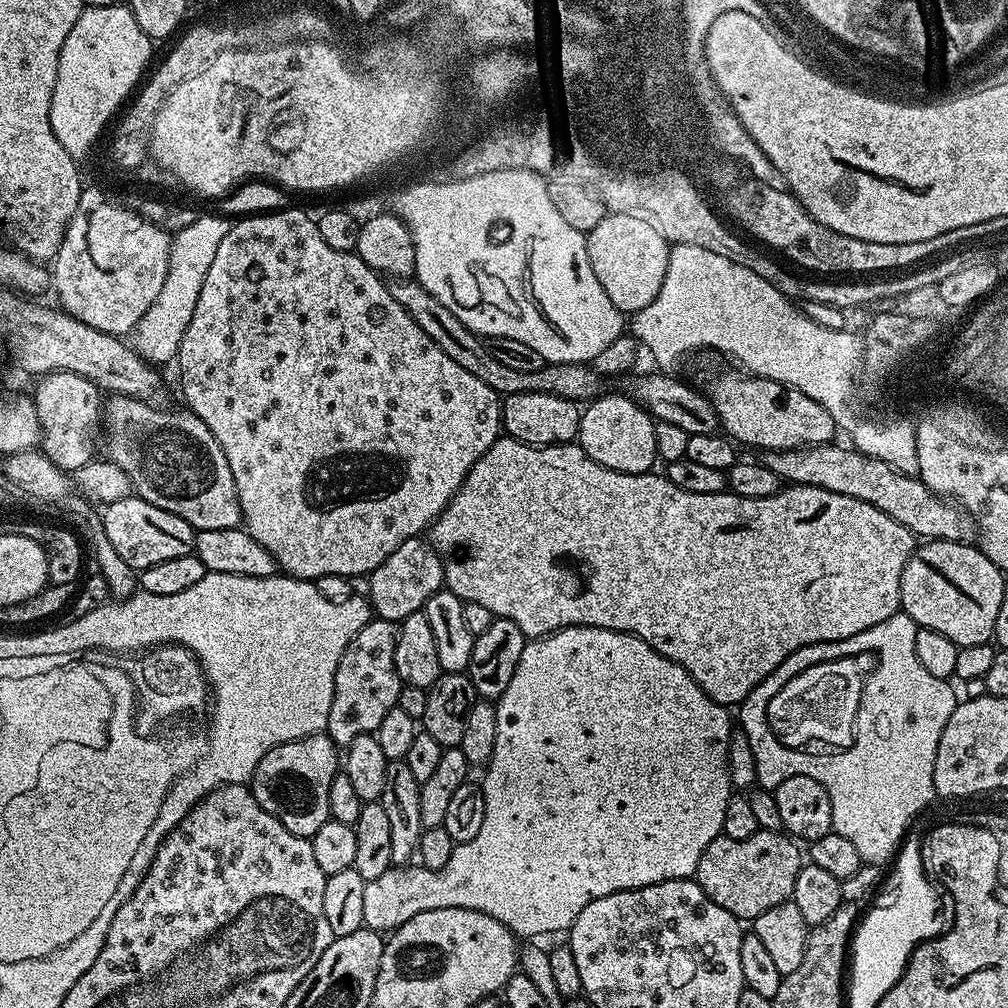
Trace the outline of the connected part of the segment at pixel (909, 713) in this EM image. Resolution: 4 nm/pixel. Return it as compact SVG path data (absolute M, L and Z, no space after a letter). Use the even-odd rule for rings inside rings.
M901 610L886 618L886 622L878 622L878 626L862 630L862 634L825 644L808 644L790 654L790 658L786 658L782 666L774 669L738 708L739 727L746 734L746 738L750 738L750 746L754 749L756 784L761 789L775 790L779 784L786 782L786 778L814 778L814 782L821 784L826 794L830 794L832 831L842 834L842 838L850 838L865 864L887 865L887 860L889 863L895 857L905 839L909 831L908 823L934 800L934 758L938 754L938 738L942 738L942 730L946 730L946 722L950 714L954 714L958 703L957 689L955 692L951 688L953 685L947 680L934 678L934 674L929 674L922 662L918 662L918 654L914 654L916 629L916 623ZM863 652L873 652L876 655L876 676L872 676L872 684L868 684L864 708L860 708L860 744L856 744L856 748L852 748L852 752L848 752L848 756L840 760L816 760L816 756L796 756L796 752L790 751L789 747L779 744L775 731L770 727L770 705L783 693L786 682L802 674L802 670L828 666L833 662L843 661L840 660L843 656L860 656Z

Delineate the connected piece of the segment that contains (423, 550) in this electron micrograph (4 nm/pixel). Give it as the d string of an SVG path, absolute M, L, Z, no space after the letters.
M427 539L407 540L398 546L398 550L394 550L394 554L390 554L390 558L386 558L386 562L382 562L382 566L372 571L366 583L366 596L373 613L379 619L399 622L421 611L424 603L445 587L444 560Z

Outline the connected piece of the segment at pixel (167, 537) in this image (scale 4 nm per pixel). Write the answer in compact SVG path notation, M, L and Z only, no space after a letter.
M131 495L118 502L110 502L103 509L102 531L110 538L110 546L118 550L118 555L132 568L143 570L154 566L154 562L166 562L169 558L182 558L193 555L196 546L196 529L178 514L162 510L141 496Z

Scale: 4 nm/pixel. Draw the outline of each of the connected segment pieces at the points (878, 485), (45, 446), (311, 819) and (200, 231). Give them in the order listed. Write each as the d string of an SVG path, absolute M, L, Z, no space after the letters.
M836 443L811 444L809 448L765 452L762 463L770 470L774 470L774 474L778 474L781 481L789 485L818 486L834 494L846 494L850 498L870 502L870 506L882 510L882 514L890 514L894 522L906 526L912 531L913 536L923 538L925 541L968 542L973 539L972 517L959 504L930 491L920 481L919 475L907 476L878 458L870 458L865 452L856 451L855 447L843 448Z
M50 372L35 383L34 403L43 424L42 451L58 468L75 473L94 456L92 435L96 432L96 423L102 420L101 389L73 372Z
M327 734L307 736L267 752L258 762L250 787L262 810L274 814L294 835L310 838L330 819L330 782L334 782L337 771L338 745Z
M200 214L190 226L172 236L170 246L170 262L166 282L162 282L162 290L158 290L158 298L146 314L136 323L134 329L134 347L141 359L153 366L168 364L177 359L180 351L180 340L186 334L186 326L190 326L190 318L194 318L194 306L198 302L198 294L202 294L202 282L206 282L206 274L214 263L214 253L226 238L230 224L223 215L205 216Z

